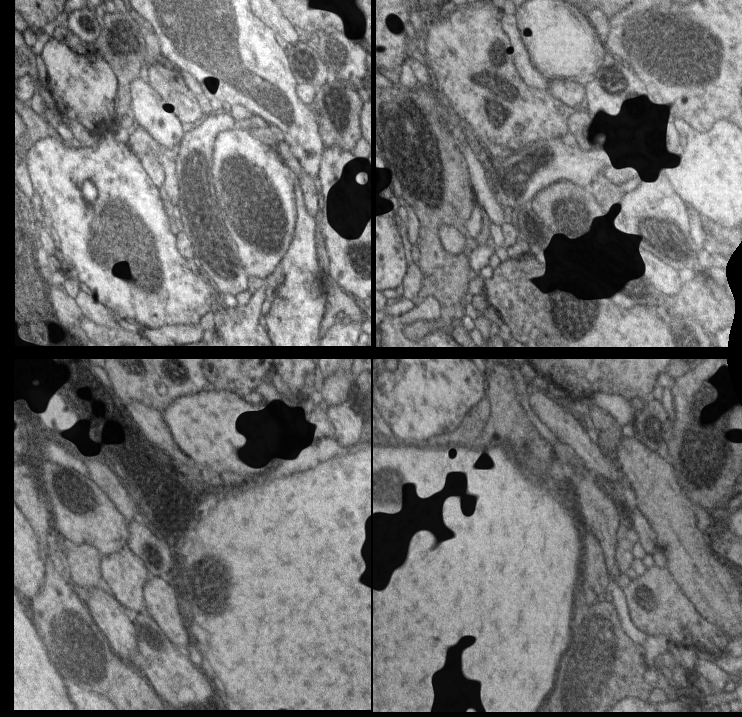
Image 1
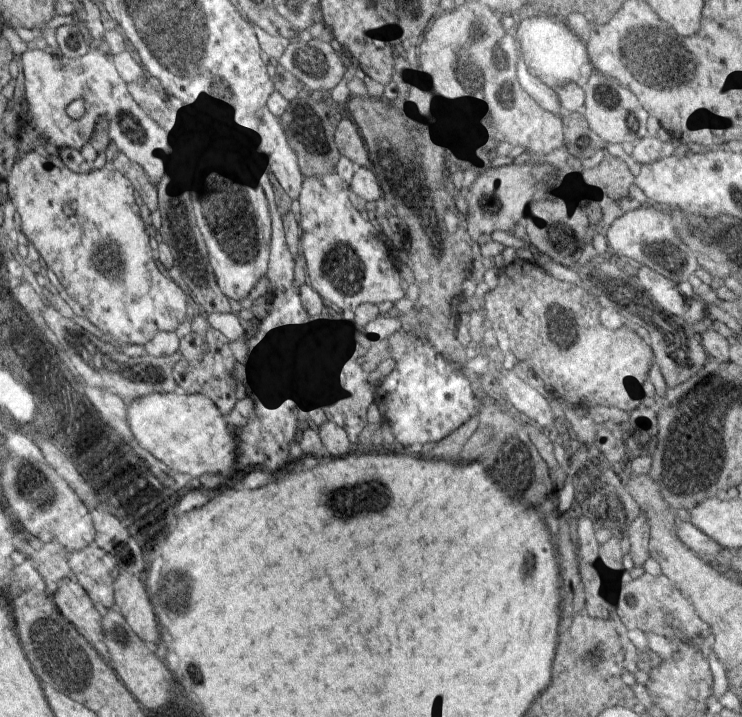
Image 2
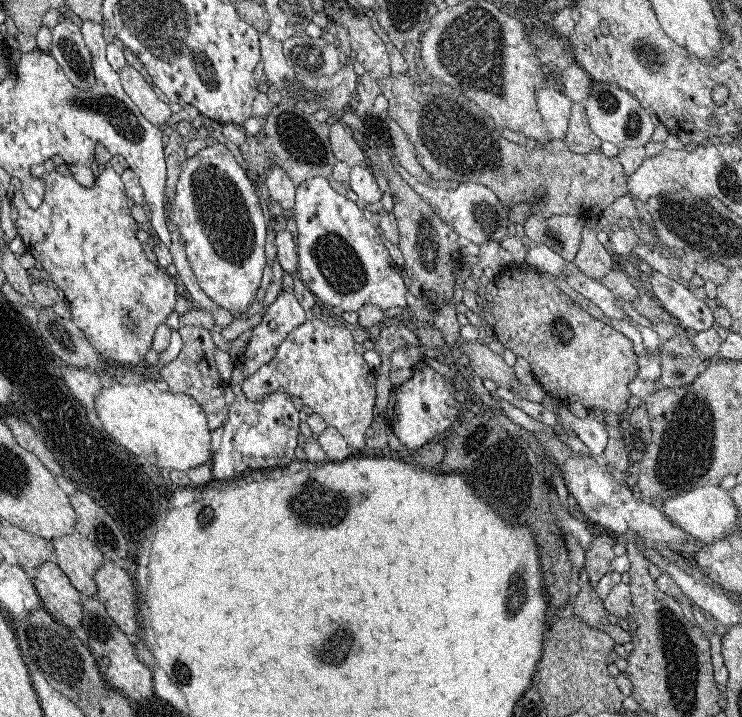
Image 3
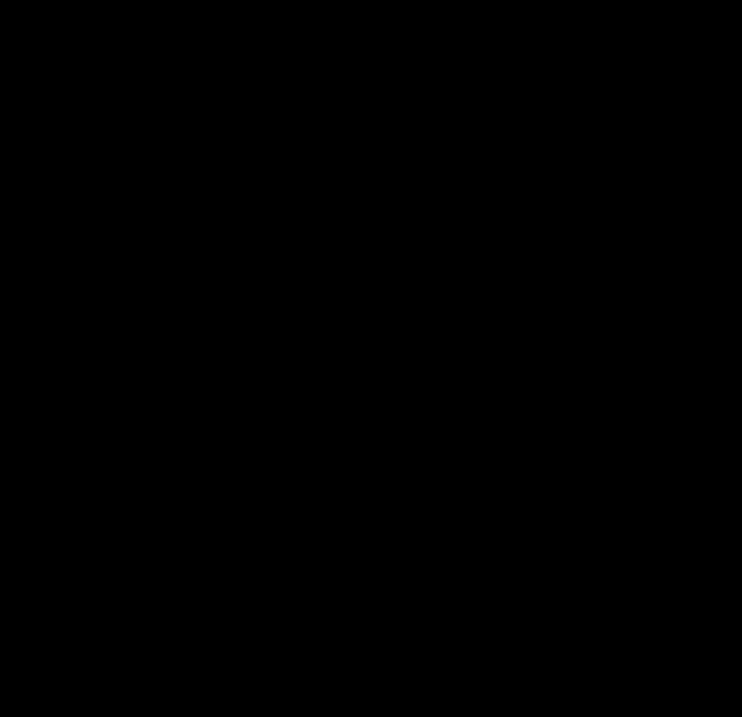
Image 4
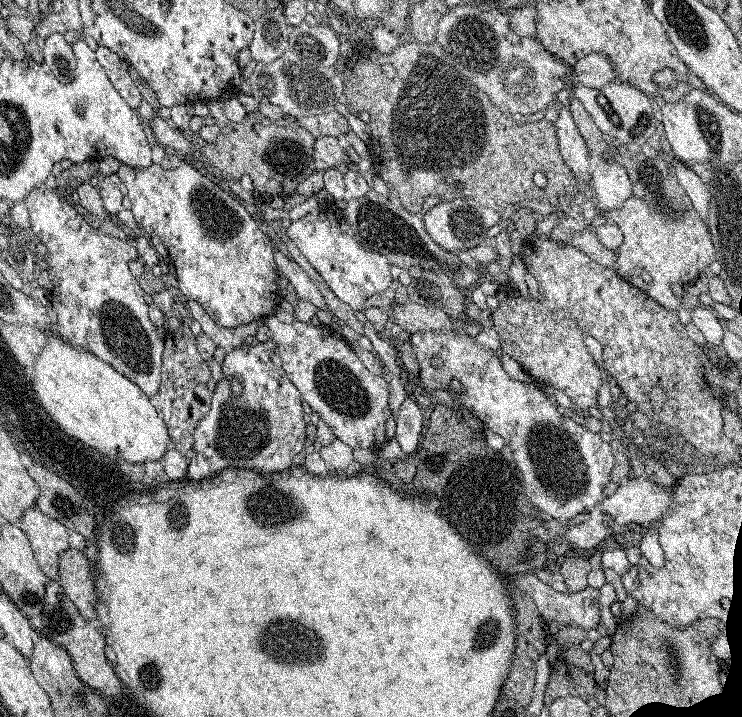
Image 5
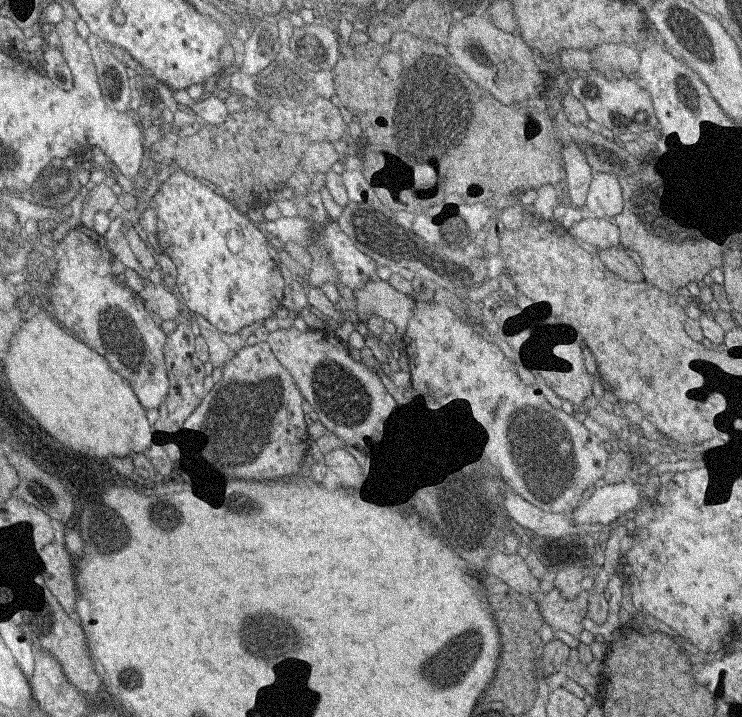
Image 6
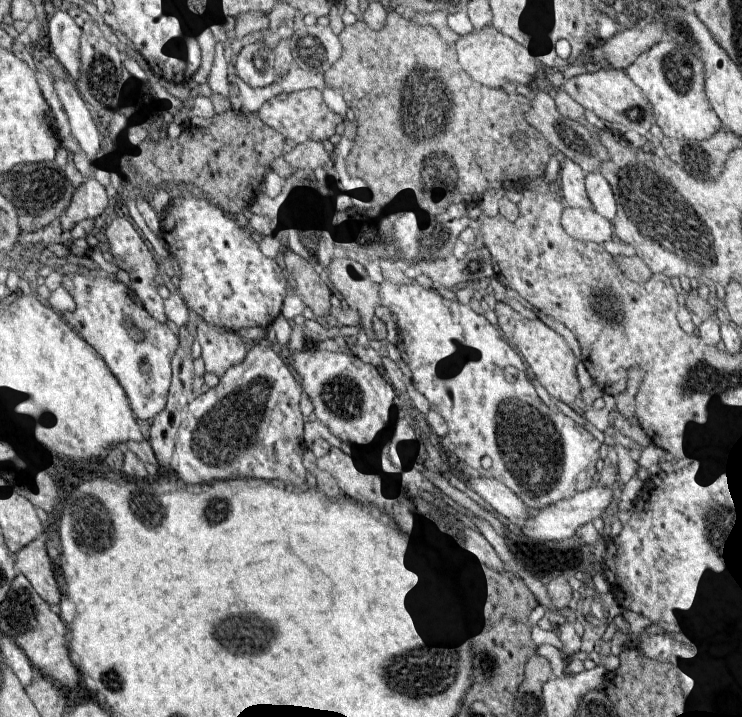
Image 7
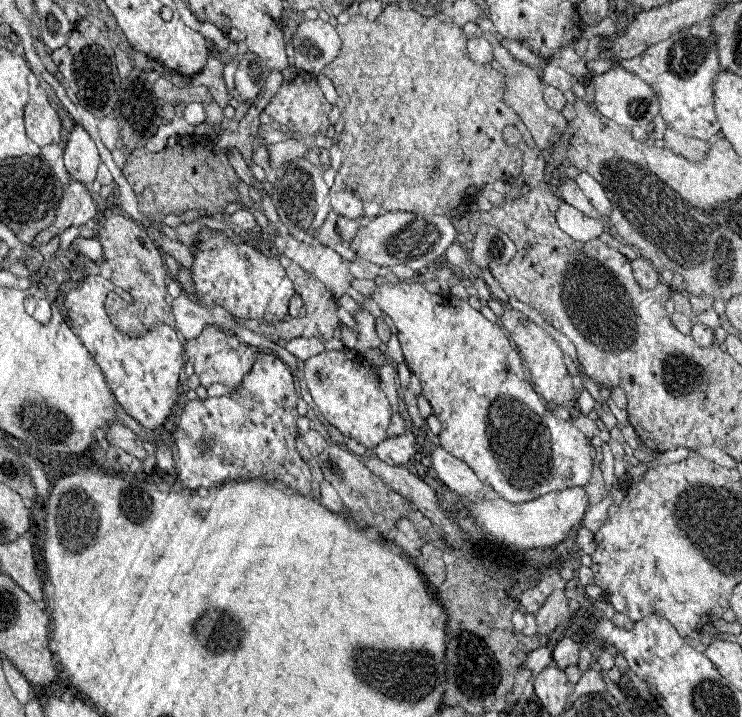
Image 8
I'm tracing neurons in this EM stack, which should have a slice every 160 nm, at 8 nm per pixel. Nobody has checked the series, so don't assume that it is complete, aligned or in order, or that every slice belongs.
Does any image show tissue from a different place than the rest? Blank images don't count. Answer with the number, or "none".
none

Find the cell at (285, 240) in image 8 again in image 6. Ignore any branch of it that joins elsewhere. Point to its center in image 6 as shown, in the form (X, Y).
(377, 299)

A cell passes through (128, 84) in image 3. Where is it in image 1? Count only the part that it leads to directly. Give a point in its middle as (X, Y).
(167, 81)

